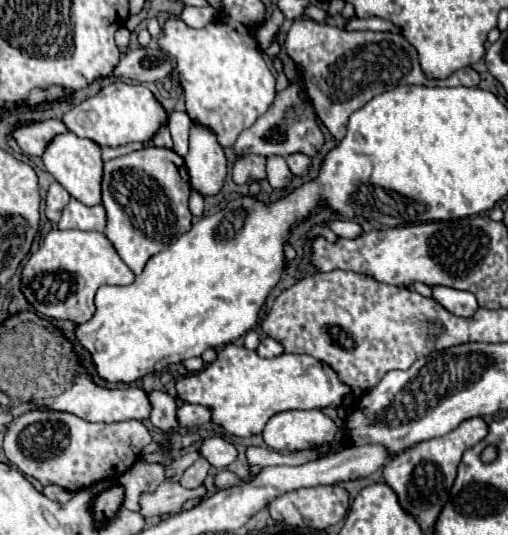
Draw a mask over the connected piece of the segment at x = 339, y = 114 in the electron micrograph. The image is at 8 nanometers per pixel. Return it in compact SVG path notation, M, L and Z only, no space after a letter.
M311 19L293 21L285 51L293 63L303 73L303 83L307 95L315 107L317 117L329 129L329 133L341 141L345 137L347 119L355 109L361 109L377 93L395 89L401 85L427 85L427 87L477 87L479 75L471 67L459 69L453 77L445 81L431 81L421 73L415 47L395 33L375 33L375 31L345 31L331 25L321 25Z

